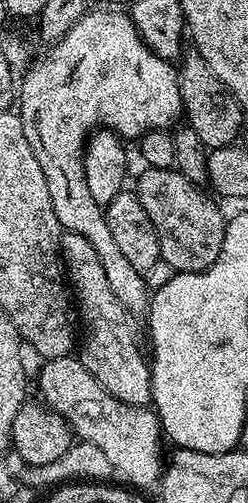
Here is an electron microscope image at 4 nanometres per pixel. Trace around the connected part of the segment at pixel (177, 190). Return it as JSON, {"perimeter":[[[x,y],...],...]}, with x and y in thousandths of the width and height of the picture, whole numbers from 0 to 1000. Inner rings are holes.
{"perimeter":[[[593,334],[536,368],[536,384],[569,398],[569,414],[617,437],[641,479],[641,509],[706,541],[786,545],[835,537],[875,517],[907,477],[915,433],[883,419],[863,392],[831,394],[790,364],[702,334]]]}

